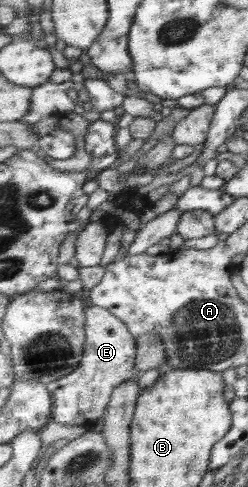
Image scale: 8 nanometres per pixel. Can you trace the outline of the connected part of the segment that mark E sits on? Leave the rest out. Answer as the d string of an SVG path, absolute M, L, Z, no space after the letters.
M94 305L87 310L87 342L85 358L75 372L50 382L49 390L54 394L53 421L75 426L93 426L105 418L108 406L117 387L136 378L138 359L137 337L127 324L111 310Z

